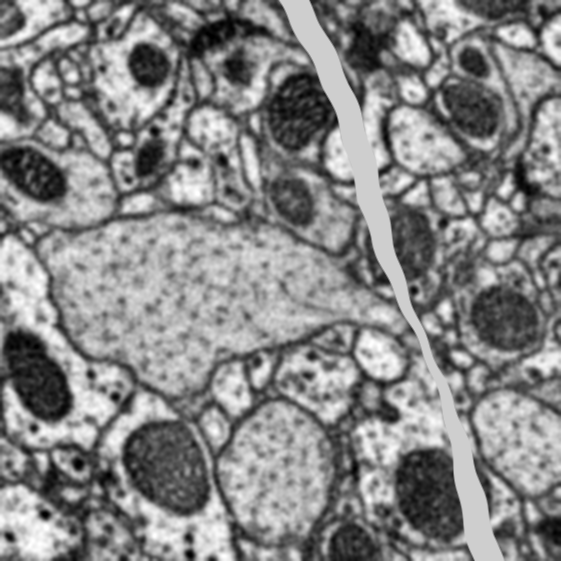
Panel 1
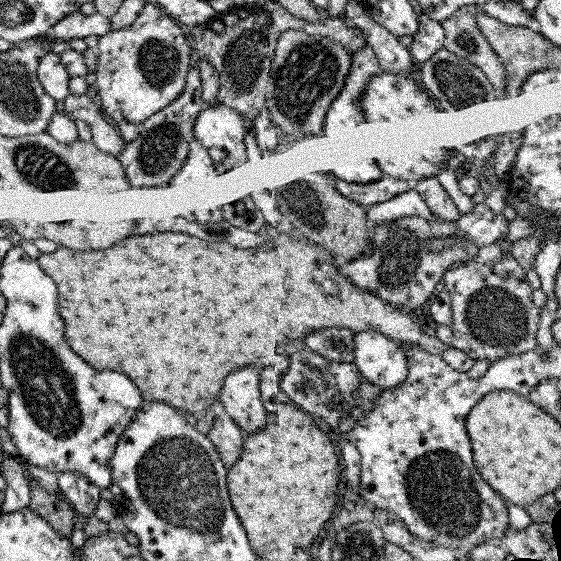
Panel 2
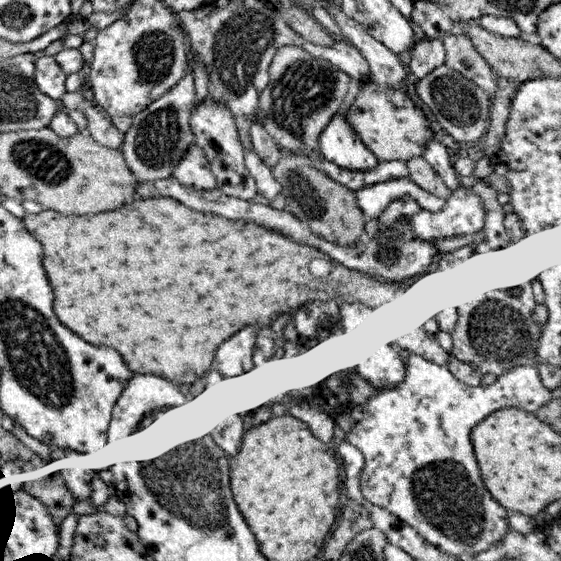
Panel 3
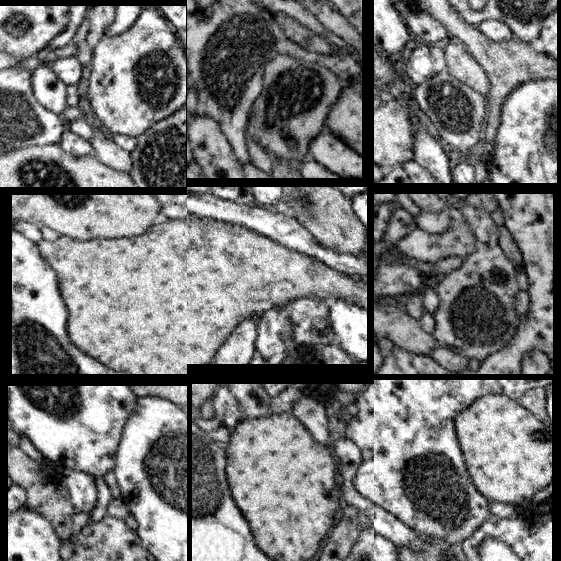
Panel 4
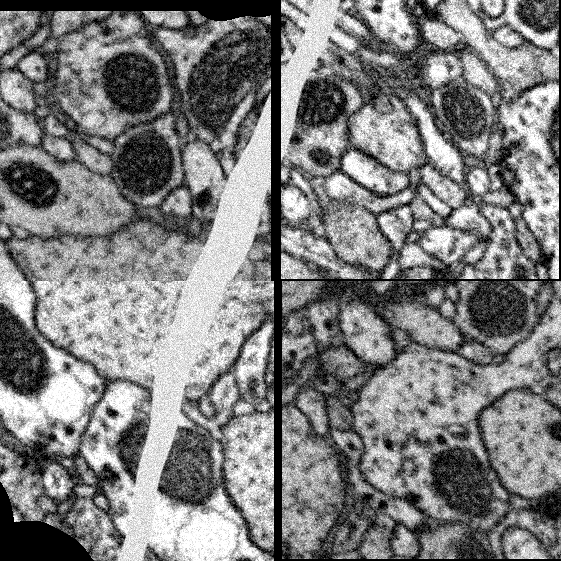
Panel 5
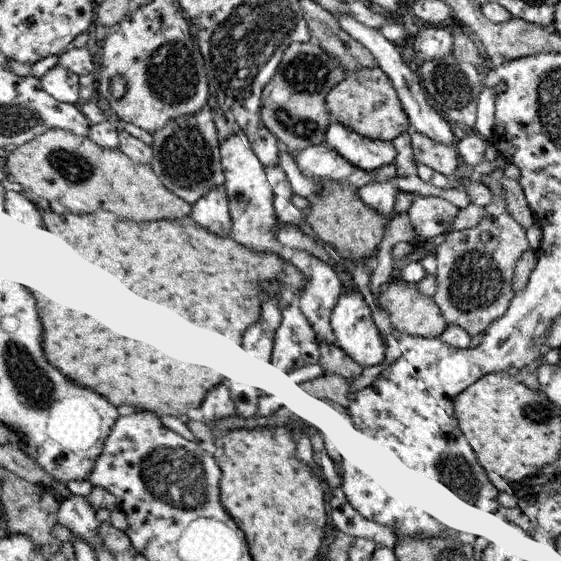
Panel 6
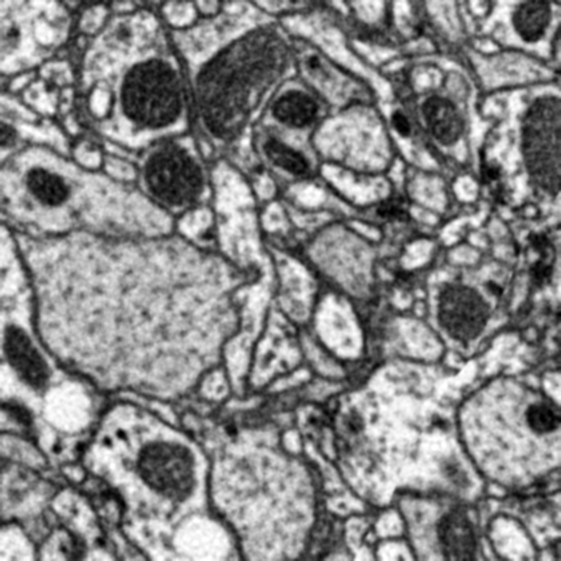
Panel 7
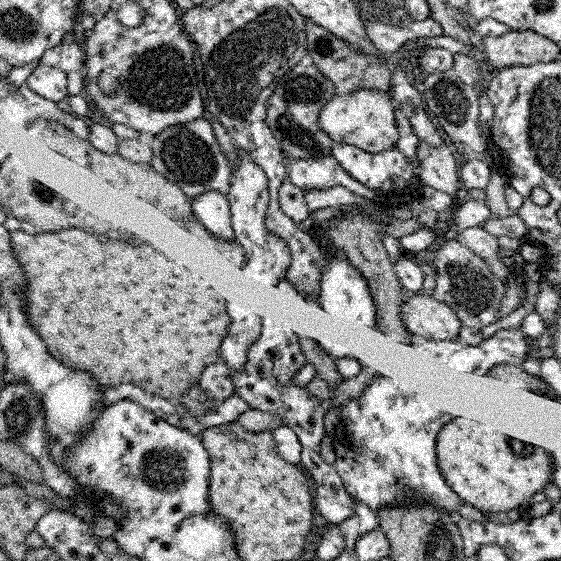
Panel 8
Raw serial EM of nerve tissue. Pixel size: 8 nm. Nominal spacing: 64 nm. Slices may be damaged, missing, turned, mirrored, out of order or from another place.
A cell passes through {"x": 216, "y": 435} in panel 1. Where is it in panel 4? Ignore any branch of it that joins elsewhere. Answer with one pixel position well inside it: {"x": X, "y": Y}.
{"x": 226, "y": 411}

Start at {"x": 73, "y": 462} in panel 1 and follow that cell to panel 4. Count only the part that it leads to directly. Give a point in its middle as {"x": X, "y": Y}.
{"x": 82, "y": 487}

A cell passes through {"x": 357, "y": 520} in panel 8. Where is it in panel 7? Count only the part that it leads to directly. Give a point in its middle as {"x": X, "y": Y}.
{"x": 356, "y": 528}

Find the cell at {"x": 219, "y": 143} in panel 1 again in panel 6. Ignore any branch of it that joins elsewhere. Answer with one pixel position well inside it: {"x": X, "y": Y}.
{"x": 251, "y": 195}

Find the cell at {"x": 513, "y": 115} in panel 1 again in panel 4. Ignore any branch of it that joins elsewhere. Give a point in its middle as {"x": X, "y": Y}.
{"x": 459, "y": 65}

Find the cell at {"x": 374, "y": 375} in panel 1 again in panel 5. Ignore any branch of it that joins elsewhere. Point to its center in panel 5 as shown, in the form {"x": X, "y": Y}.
{"x": 369, "y": 337}

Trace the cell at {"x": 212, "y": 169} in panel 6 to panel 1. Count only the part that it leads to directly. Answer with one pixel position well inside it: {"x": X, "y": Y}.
{"x": 135, "y": 169}

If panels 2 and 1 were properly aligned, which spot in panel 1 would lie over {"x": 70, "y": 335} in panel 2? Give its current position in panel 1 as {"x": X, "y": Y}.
{"x": 60, "y": 323}

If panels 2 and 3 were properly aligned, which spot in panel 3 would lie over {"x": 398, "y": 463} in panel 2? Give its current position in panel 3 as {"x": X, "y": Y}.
{"x": 402, "y": 469}

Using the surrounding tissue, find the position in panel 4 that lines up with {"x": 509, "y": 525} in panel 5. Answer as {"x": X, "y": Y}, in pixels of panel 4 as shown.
{"x": 483, "y": 529}

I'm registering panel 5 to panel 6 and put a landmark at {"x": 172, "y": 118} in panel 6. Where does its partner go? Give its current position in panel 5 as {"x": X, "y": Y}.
{"x": 134, "y": 130}

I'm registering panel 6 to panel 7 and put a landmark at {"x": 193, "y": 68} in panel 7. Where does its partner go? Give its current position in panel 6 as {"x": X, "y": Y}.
{"x": 202, "y": 30}

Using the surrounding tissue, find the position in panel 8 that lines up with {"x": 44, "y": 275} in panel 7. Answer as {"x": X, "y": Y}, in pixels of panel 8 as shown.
{"x": 46, "y": 271}

